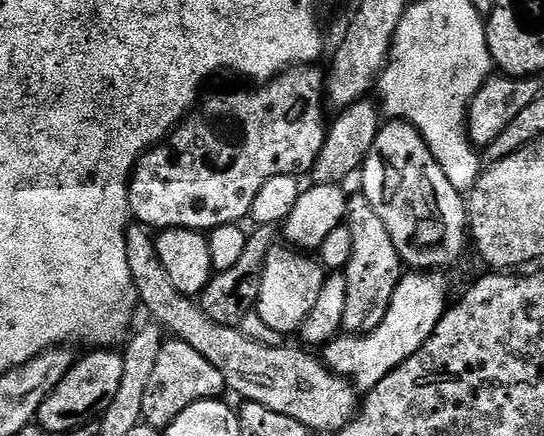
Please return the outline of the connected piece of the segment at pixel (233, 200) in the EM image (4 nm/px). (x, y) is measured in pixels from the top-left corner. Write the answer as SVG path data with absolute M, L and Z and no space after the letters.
M295 66L273 80L265 81L261 86L254 86L251 92L222 92L211 100L203 99L200 104L202 112L195 111L186 117L161 144L154 145L148 152L144 152L134 167L134 173L130 176L130 214L139 225L150 230L165 230L168 228L192 228L195 232L209 233L211 228L219 228L225 224L237 224L245 221L252 210L252 202L256 202L256 194L268 182L268 178L277 176L296 176L310 174L314 169L314 163L325 144L328 129L328 117L322 113L324 106L324 72L318 66Z

